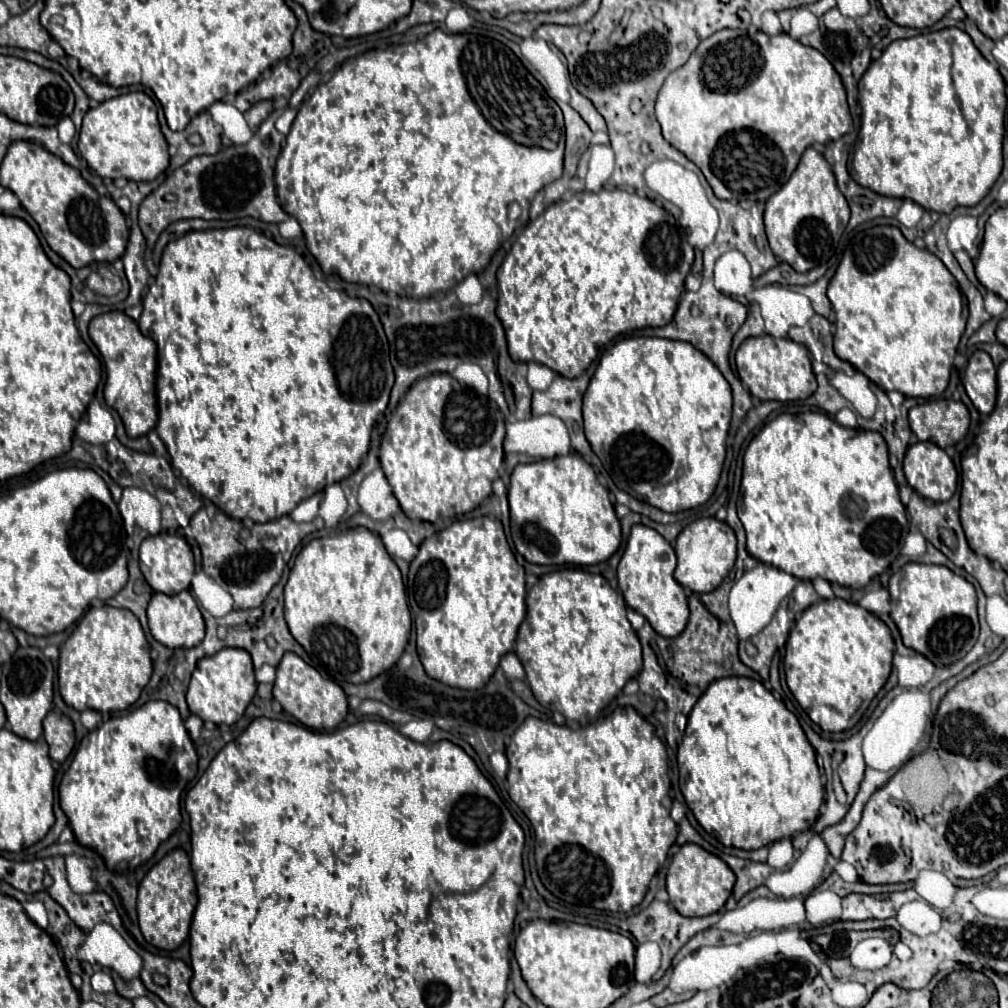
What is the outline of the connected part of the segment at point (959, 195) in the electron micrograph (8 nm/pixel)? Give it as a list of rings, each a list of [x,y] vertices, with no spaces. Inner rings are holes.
[[[948,27],[948,29],[916,35],[910,39],[898,39],[884,49],[880,59],[870,63],[870,67],[866,69],[866,73],[859,81],[862,127],[860,127],[849,168],[849,174],[854,181],[862,183],[862,187],[870,187],[872,191],[878,191],[880,195],[912,199],[924,209],[938,211],[938,213],[952,213],[956,207],[974,207],[988,195],[988,191],[992,189],[994,181],[1002,171],[1002,139],[1004,139],[1004,112],[1006,112],[1005,82],[1002,75],[998,73],[998,69],[982,57],[982,53],[972,43],[970,35],[966,35],[966,31],[958,27]]]

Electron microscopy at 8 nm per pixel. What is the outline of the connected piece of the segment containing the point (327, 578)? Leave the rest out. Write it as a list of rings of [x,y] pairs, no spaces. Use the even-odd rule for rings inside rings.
[[[354,527],[328,537],[312,539],[302,547],[284,585],[284,616],[294,639],[312,657],[312,667],[322,677],[336,683],[366,683],[396,665],[408,643],[412,627],[400,569],[386,553],[380,535],[366,527]]]

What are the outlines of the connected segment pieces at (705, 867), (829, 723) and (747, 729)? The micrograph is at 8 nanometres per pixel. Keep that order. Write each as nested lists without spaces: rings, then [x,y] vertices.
[[[686,843],[672,857],[666,875],[666,891],[670,895],[670,903],[676,907],[680,915],[702,917],[702,915],[712,915],[724,907],[726,899],[732,895],[734,881],[736,877],[732,869],[720,857],[708,853],[700,845]]]
[[[834,597],[804,609],[802,617],[790,631],[784,657],[786,683],[800,707],[816,725],[820,725],[824,731],[844,731],[858,723],[862,713],[868,709],[870,701],[884,687],[892,669],[892,655],[894,639],[888,625],[880,621],[874,613],[862,609],[860,605]]]
[[[748,677],[716,679],[702,693],[702,697],[696,701],[696,705],[692,709],[694,711],[690,711],[688,725],[686,725],[686,731],[684,731],[684,741],[678,747],[678,771],[680,771],[680,789],[682,789],[682,795],[686,799],[686,805],[692,809],[696,821],[704,827],[704,831],[714,835],[726,847],[738,847],[738,849],[760,849],[760,847],[766,847],[766,845],[770,845],[778,839],[792,837],[798,831],[808,831],[814,825],[814,821],[818,819],[820,805],[824,803],[824,787],[822,787],[820,771],[818,771],[818,765],[816,765],[816,751],[808,743],[796,715],[790,713],[782,701],[774,699],[774,695],[760,681],[754,681],[754,679],[748,679]]]

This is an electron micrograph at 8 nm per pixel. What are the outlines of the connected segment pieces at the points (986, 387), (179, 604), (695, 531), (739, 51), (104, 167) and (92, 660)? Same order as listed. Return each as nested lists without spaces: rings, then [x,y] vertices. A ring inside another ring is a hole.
[[[976,351],[968,359],[964,389],[980,415],[988,415],[996,403],[996,367],[986,351]]]
[[[188,591],[178,595],[154,593],[148,605],[148,627],[152,637],[166,647],[196,647],[204,639],[204,619],[198,609],[198,603]]]
[[[704,517],[688,527],[682,529],[682,533],[676,539],[676,557],[678,565],[674,569],[674,579],[688,587],[694,593],[710,593],[714,591],[722,579],[730,573],[736,561],[736,535],[734,531],[716,517]]]
[[[722,29],[704,39],[688,63],[666,77],[656,99],[656,117],[662,125],[664,139],[700,167],[714,195],[734,203],[744,199],[766,201],[790,179],[806,147],[840,139],[852,131],[846,89],[832,63],[820,51],[802,45],[788,33],[766,35],[758,29]],[[728,131],[732,143],[740,145],[740,149],[730,153],[736,159],[734,167],[714,153],[714,149],[722,147],[722,137]]]
[[[132,91],[88,109],[78,135],[78,151],[82,159],[100,177],[156,179],[170,163],[168,145],[156,113],[156,103],[144,91]]]
[[[90,607],[72,635],[60,647],[58,687],[62,699],[76,711],[124,711],[136,703],[152,675],[150,645],[140,621],[128,609]]]

